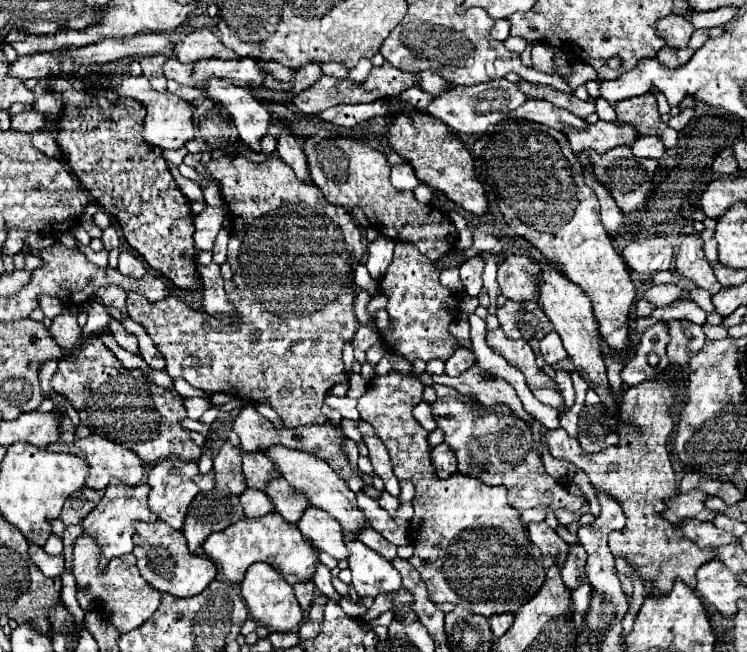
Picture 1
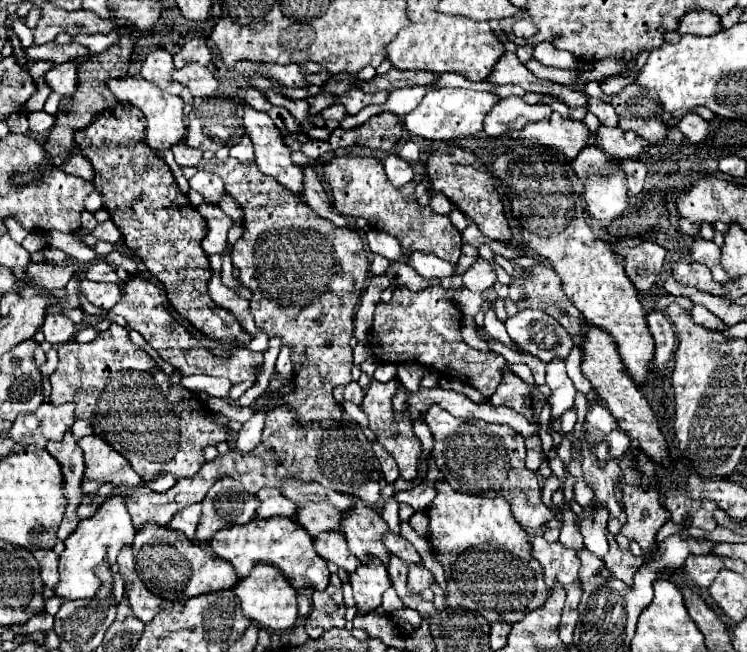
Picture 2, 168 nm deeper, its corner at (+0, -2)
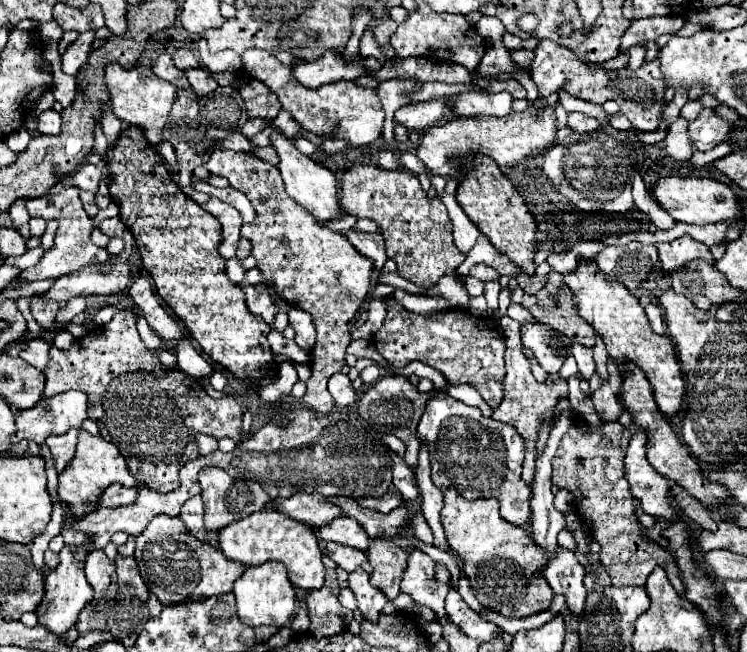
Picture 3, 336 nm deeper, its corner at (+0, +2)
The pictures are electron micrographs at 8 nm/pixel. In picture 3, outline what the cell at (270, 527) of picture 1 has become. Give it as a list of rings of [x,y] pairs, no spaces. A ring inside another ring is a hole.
[[[264,508],[238,522],[224,526],[220,532],[220,548],[230,560],[238,560],[244,566],[258,566],[268,560],[278,560],[286,566],[288,578],[294,586],[314,590],[324,586],[324,564],[318,538],[310,524],[292,520],[274,508]]]

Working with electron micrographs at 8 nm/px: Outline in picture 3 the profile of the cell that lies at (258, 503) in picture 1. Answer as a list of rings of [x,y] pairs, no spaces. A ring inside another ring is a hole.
[[[298,492],[292,498],[276,498],[274,504],[276,504],[276,510],[280,510],[282,514],[294,520],[306,522],[314,528],[320,528],[344,516],[342,508],[332,504],[326,496],[316,496],[316,494],[306,494],[306,492]]]

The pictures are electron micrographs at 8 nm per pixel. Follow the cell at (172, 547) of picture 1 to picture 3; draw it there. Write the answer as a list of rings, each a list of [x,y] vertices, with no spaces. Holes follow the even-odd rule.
[[[156,516],[148,524],[148,528],[136,540],[134,556],[146,586],[164,606],[228,594],[232,592],[234,582],[246,570],[244,564],[228,560],[218,546],[196,540],[188,528],[184,528],[180,518],[168,516]]]

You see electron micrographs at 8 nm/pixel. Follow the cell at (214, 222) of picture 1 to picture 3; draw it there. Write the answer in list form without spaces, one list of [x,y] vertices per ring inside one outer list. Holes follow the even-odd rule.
[[[210,198],[208,204],[204,206],[222,226],[222,244],[220,244],[220,254],[230,260],[236,256],[238,250],[238,240],[240,240],[240,228],[242,228],[242,216],[236,212],[236,208]]]

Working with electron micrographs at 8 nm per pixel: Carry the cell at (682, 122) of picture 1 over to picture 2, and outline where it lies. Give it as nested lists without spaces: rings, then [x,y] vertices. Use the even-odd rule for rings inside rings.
[[[686,114],[678,124],[676,128],[684,134],[686,140],[698,144],[702,142],[706,136],[708,136],[708,122],[696,114]]]

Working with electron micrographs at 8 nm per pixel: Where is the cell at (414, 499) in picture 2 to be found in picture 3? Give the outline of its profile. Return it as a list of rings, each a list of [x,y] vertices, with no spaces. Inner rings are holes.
[[[388,492],[388,494],[384,494],[384,496],[380,496],[380,498],[358,498],[356,502],[358,502],[362,508],[372,508],[372,510],[378,510],[378,512],[388,514],[388,512],[392,512],[392,508],[400,506],[404,500],[402,500],[398,494]]]

